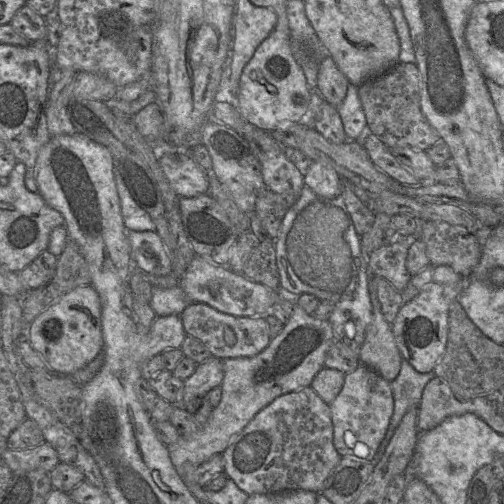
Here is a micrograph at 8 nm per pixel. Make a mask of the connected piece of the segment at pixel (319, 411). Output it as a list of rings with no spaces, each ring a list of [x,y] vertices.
[[[311,386],[279,396],[261,409],[222,453],[224,474],[248,495],[298,489],[320,494],[341,457],[333,443],[330,406]]]

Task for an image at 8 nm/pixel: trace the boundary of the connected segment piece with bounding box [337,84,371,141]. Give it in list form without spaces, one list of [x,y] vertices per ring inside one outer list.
[[[349,84],[347,94],[338,106],[346,137],[350,141],[360,141],[368,134],[366,116],[359,97],[359,87]]]

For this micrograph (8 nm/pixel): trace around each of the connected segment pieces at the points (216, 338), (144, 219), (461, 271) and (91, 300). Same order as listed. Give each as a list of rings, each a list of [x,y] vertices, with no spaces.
[[[201,302],[191,303],[180,315],[186,335],[199,339],[219,359],[253,357],[270,343],[266,316],[239,317],[222,313]]]
[[[115,180],[124,226],[128,231],[155,231],[150,215],[132,198],[122,180]]]
[[[419,222],[416,237],[424,242],[434,267],[448,266],[464,279],[470,277],[480,262],[480,239],[463,226],[446,222]]]
[[[92,285],[79,286],[43,310],[30,324],[31,346],[45,360],[50,371],[70,375],[102,354],[101,300]]]

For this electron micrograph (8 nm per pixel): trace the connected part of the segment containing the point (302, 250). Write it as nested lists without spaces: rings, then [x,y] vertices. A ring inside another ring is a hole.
[[[305,186],[298,200],[288,208],[274,242],[280,289],[296,296],[313,294],[328,301],[333,311],[328,319],[335,340],[345,337],[345,325],[353,322],[356,334],[351,339],[362,346],[372,321],[373,307],[369,296],[369,262],[343,196],[328,199]]]

